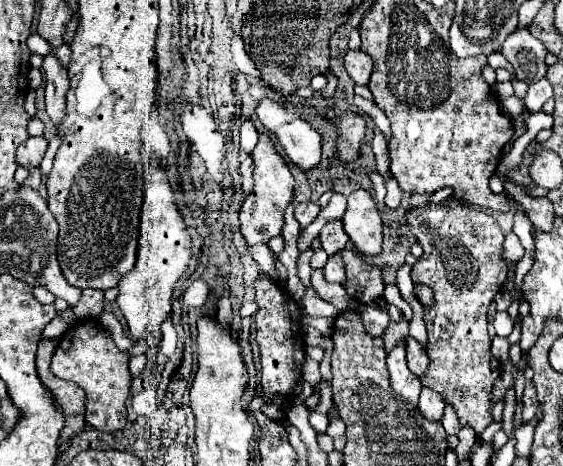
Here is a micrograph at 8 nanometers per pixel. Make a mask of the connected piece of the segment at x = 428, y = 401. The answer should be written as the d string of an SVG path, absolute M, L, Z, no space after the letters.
M423 387L421 395L419 395L419 409L423 415L427 415L429 419L441 419L443 417L443 399L437 391L429 389L429 387Z

